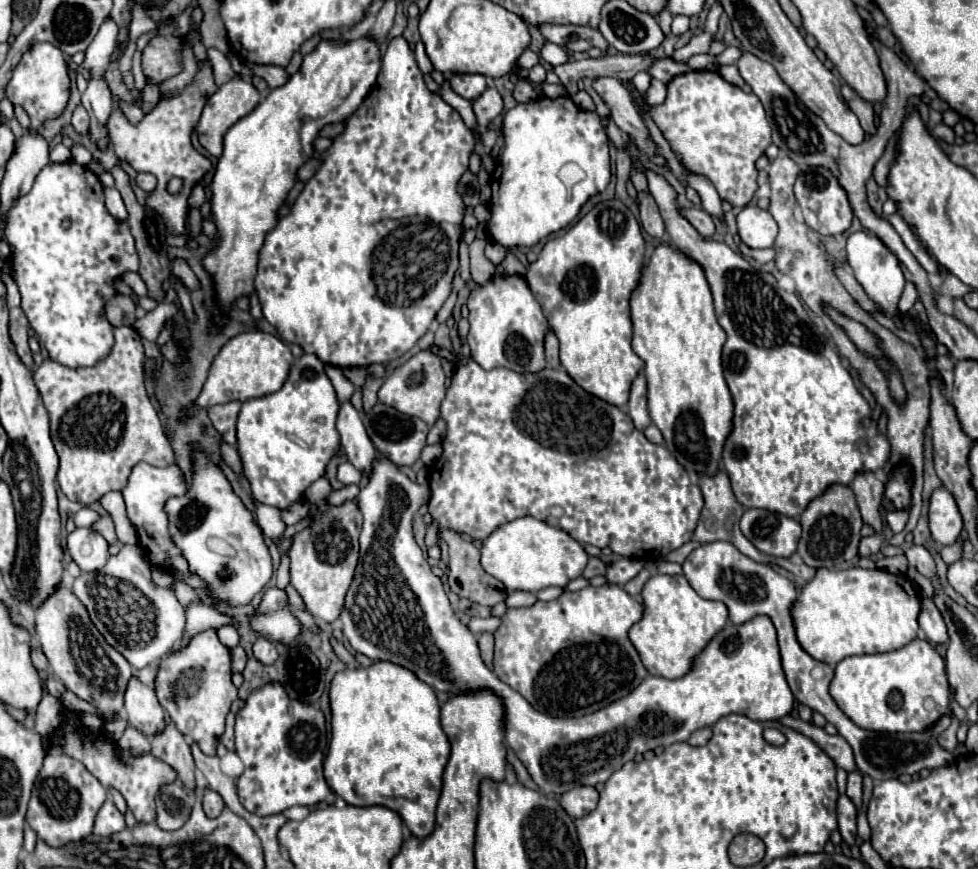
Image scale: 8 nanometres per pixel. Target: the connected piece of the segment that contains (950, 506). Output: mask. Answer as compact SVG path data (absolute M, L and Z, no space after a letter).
M938 488L932 492L930 498L930 532L936 542L942 546L954 544L954 540L960 536L962 530L962 518L960 512L956 510L956 502L948 490Z

